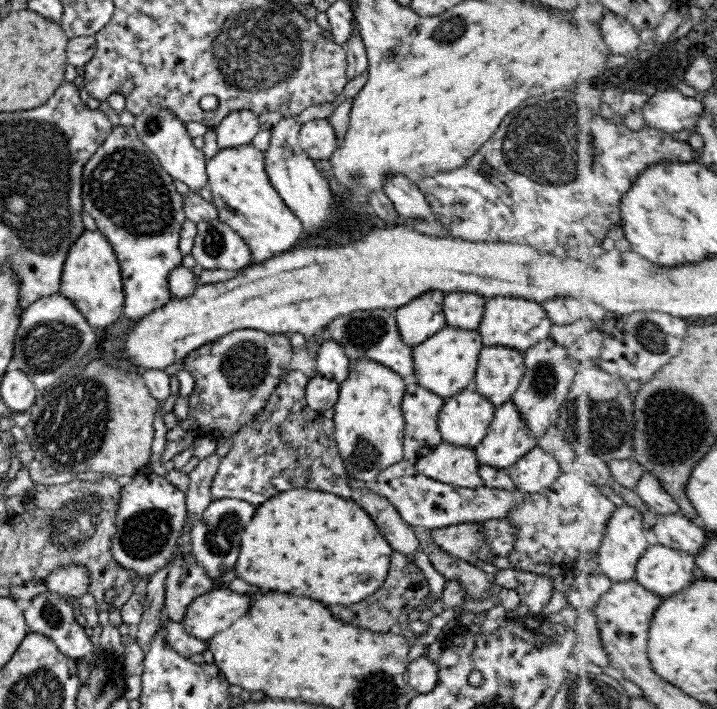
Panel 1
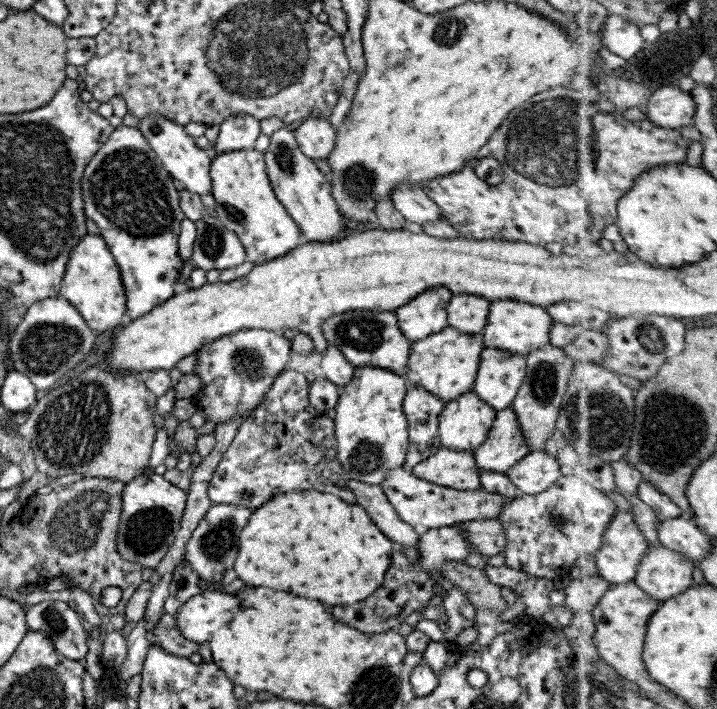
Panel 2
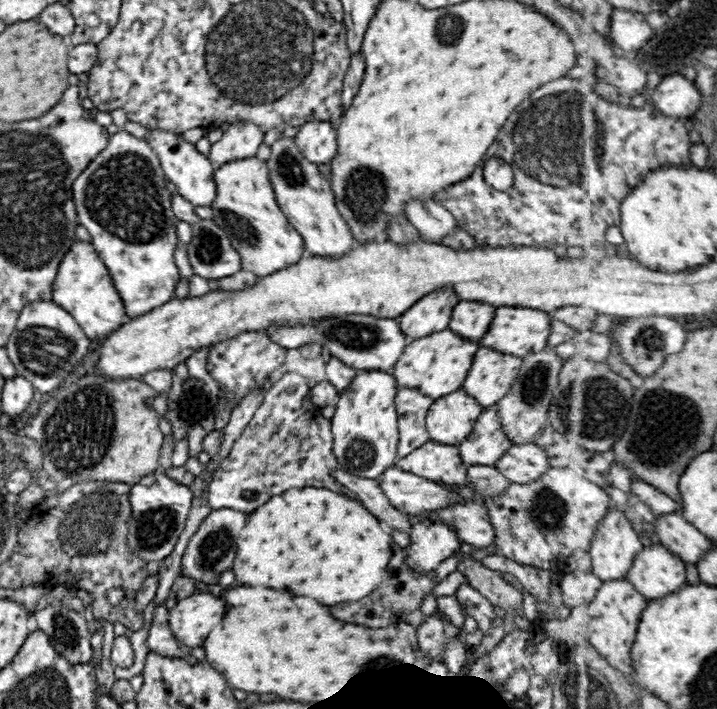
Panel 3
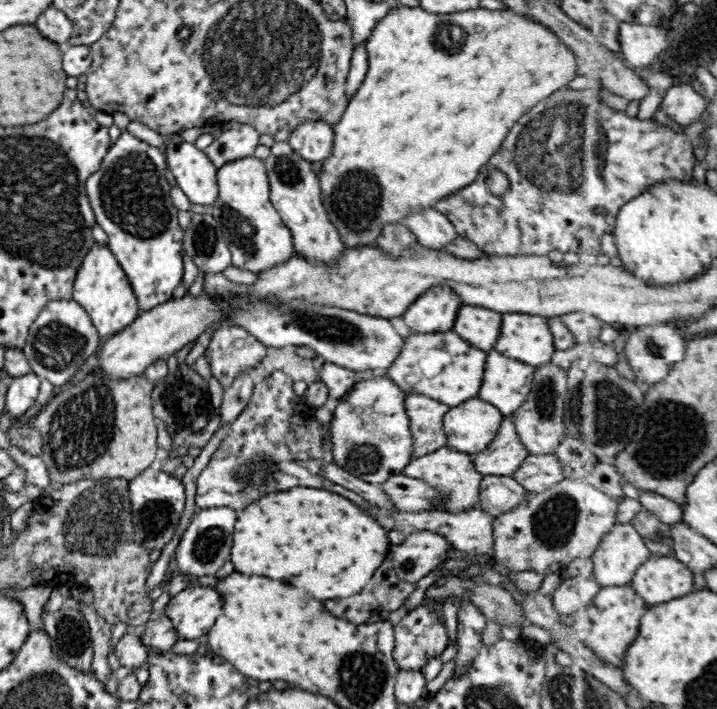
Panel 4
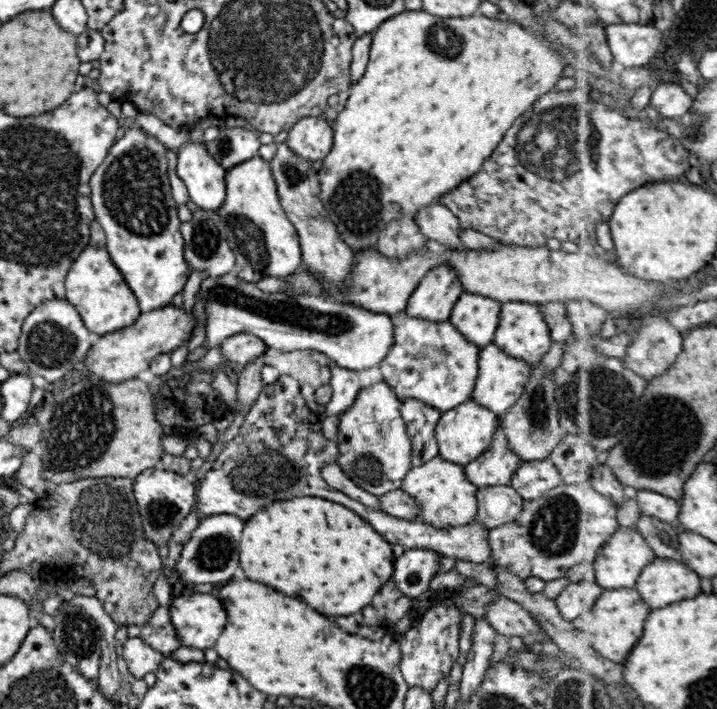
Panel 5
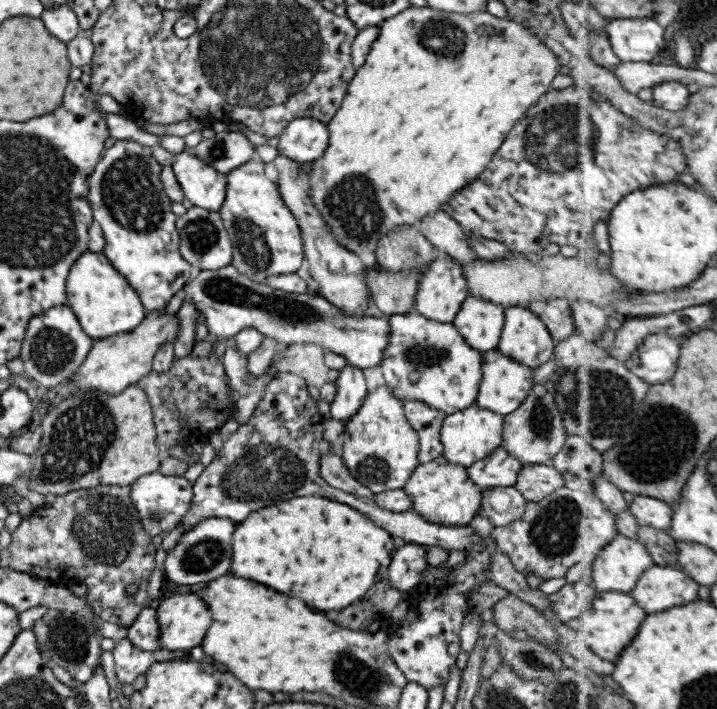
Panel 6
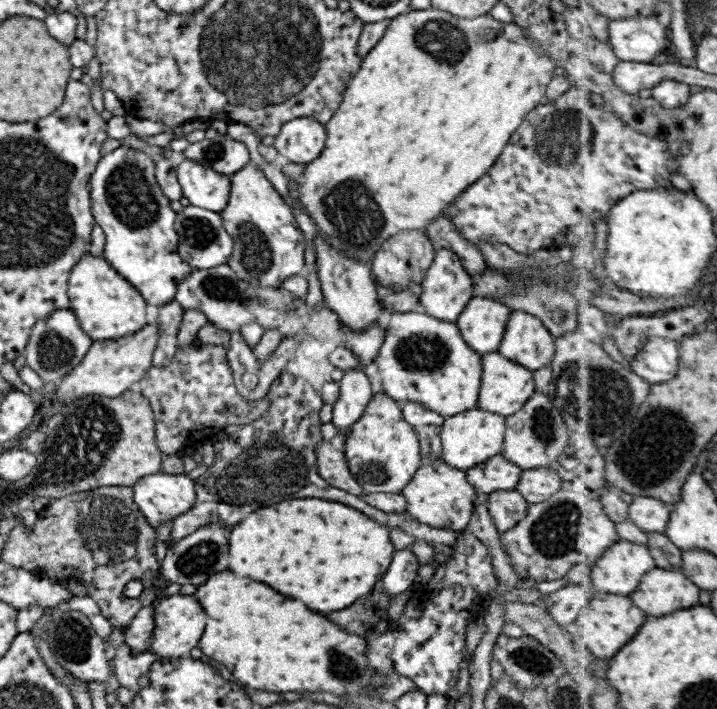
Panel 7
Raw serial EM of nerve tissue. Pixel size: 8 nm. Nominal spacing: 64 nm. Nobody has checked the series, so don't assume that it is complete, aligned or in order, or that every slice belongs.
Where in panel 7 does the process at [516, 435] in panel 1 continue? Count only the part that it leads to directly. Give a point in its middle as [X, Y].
[495, 474]

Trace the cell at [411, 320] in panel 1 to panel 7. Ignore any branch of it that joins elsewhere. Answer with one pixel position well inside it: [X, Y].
[445, 290]

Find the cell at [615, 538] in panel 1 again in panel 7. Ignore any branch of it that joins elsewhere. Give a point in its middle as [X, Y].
[622, 569]

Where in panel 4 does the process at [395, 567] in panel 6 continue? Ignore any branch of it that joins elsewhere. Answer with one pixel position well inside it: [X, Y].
[421, 553]

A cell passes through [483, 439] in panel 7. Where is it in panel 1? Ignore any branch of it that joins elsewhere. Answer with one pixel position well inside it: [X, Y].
[463, 419]

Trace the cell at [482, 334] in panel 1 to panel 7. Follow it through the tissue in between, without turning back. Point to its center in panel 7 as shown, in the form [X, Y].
[527, 343]

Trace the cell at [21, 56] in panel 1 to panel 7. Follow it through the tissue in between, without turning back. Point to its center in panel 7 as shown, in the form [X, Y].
[21, 77]

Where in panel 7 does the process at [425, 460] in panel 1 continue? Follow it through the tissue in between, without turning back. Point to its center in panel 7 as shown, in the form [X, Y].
[438, 496]

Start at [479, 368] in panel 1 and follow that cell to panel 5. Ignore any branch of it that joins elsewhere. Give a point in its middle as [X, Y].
[501, 380]

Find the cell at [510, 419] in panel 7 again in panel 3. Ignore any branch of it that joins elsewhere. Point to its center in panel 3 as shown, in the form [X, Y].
[522, 408]

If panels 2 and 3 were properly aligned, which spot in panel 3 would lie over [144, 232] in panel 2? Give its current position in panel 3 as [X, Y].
[137, 237]

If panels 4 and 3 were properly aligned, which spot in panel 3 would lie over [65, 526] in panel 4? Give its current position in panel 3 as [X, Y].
[65, 530]

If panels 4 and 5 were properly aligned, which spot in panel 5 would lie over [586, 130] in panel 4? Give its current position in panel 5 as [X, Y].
[578, 127]

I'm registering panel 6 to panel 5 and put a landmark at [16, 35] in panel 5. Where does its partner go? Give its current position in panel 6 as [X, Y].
[5, 39]

